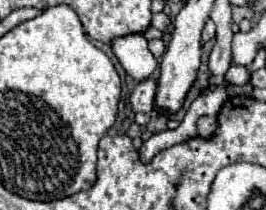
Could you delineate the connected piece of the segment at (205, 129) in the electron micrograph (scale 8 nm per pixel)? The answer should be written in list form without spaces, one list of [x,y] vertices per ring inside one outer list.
[[[200,117],[198,119],[198,137],[202,139],[210,139],[212,135],[216,135],[216,117]]]

